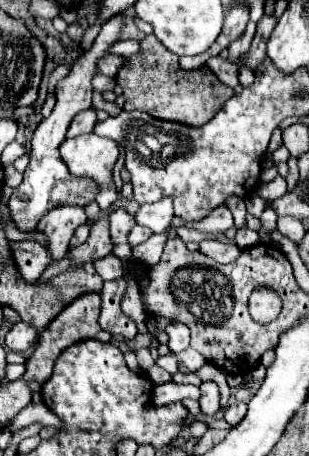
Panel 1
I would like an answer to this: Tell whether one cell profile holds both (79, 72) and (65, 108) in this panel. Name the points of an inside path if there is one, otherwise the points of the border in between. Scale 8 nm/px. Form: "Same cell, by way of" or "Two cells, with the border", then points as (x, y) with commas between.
Same cell, by way of (72, 90)

